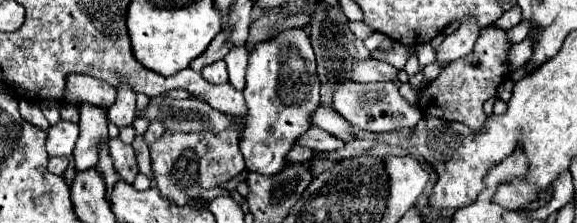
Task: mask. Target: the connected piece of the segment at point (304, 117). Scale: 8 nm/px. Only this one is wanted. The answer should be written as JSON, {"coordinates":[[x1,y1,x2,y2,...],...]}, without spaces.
{"coordinates":[[290,28,282,34,278,34,272,40,256,44,254,52,248,56,248,70,246,70,246,86,242,90,246,98,246,118,244,118,244,130,240,134,240,150,246,160,246,168,250,172,258,172,264,176,272,176,280,172,286,164,286,154,294,146,296,138,300,138,310,126,310,118,320,104,320,82,316,76,316,60,310,46,310,38,304,32,304,28]]}

